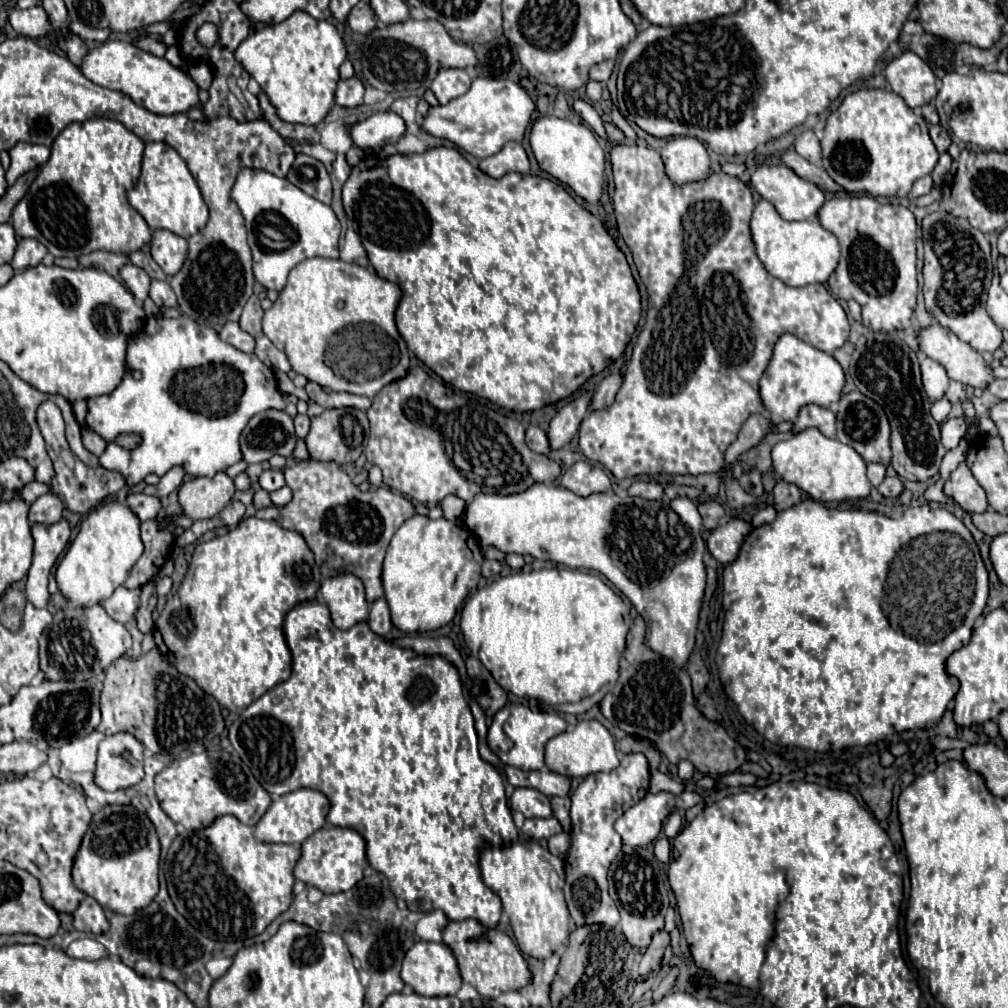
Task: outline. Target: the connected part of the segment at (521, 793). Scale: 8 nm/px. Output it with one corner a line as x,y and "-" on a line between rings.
516,788
510,798
510,808
522,812
526,818
550,818
552,806
548,796
534,788

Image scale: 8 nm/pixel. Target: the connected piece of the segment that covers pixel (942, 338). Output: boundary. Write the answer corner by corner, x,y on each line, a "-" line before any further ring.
934,322
918,332
920,352
940,362
952,380
968,384
972,388
986,388
992,382
992,372
980,352
960,342
948,328

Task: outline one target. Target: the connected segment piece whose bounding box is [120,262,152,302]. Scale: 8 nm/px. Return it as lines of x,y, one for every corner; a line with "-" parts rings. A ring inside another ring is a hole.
126,264
122,270
120,270
120,276
122,280
126,282
126,286
130,288
130,292
136,296
138,302
144,302
148,298
148,290
150,290
150,282
152,278
142,270
142,268
136,268
134,264

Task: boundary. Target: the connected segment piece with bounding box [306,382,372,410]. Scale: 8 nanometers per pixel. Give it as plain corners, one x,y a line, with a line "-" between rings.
314,382
306,384
308,396
324,406
324,408
358,408
358,410
368,410
372,406
372,400
366,396
356,396
356,394
346,394
346,392
334,392
328,388
322,388

